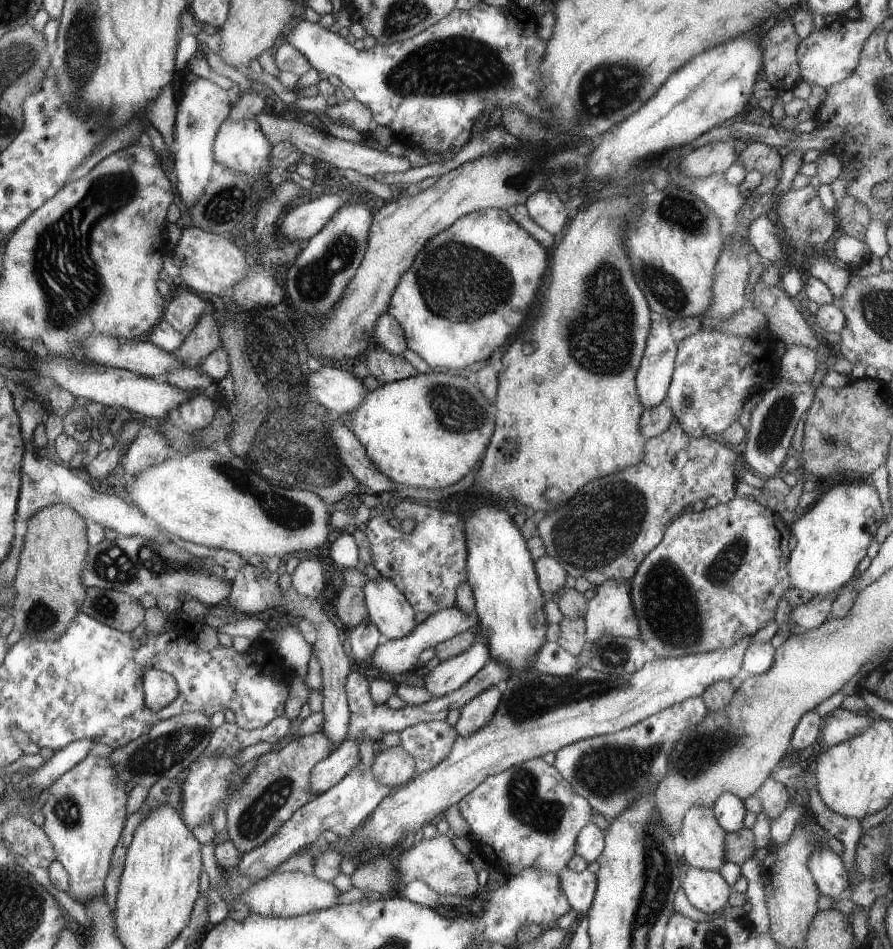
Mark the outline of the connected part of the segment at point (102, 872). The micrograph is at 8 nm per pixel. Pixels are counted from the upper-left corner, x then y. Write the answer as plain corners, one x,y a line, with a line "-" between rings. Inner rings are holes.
90,753
74,768
65,772
45,791
42,828
60,861
69,871
72,899
86,902
105,892
105,882
112,866
113,850
124,835
126,822
126,783
108,757

